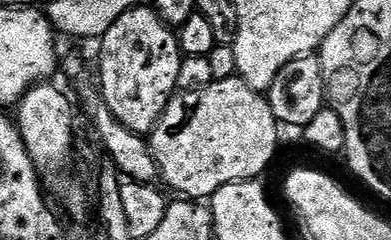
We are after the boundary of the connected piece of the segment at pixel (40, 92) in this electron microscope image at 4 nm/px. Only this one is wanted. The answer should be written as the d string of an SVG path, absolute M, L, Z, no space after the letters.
M55 82L34 84L17 105L19 133L33 158L33 166L41 174L59 176L71 168L75 160L75 108L72 97L62 92Z

